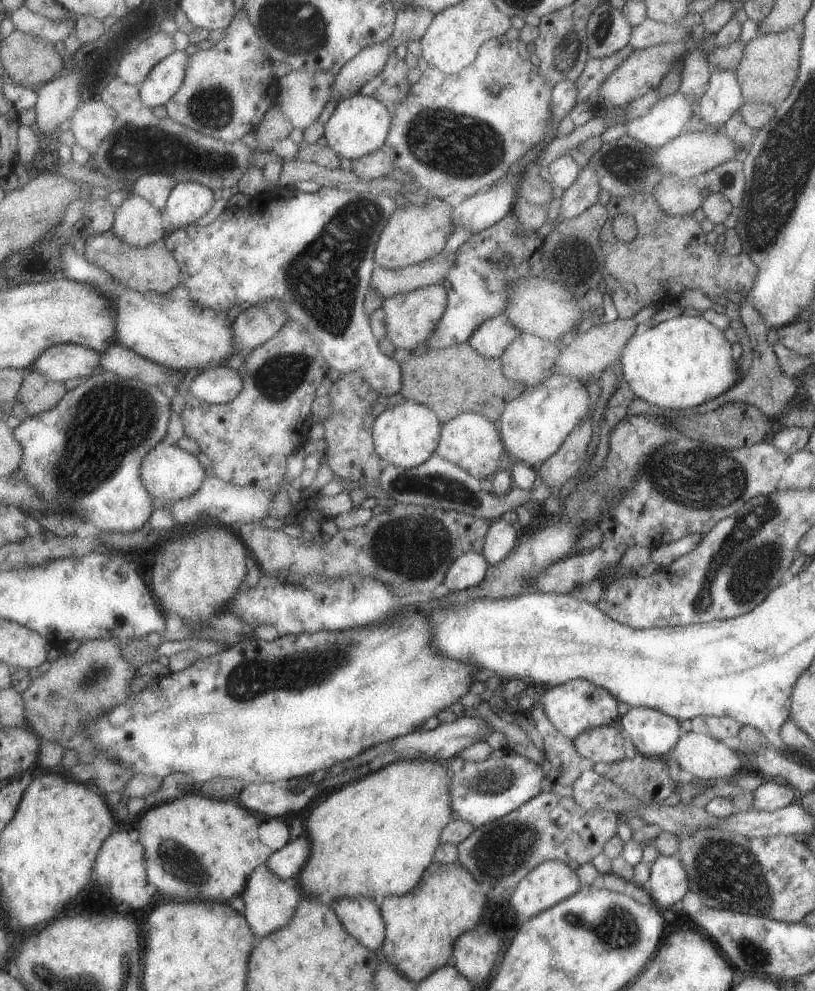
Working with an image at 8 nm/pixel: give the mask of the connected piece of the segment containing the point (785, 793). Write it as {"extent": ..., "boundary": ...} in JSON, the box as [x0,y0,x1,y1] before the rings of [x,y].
{"extent":[753,778,793,811],"boundary":[[[770,778],[763,779],[753,792],[753,809],[775,811],[792,803],[793,790],[789,785],[775,784]]]}

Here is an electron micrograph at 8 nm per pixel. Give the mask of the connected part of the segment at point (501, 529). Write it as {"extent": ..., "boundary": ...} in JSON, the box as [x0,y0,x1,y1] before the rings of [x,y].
{"extent":[484,519,519,569],"boundary":[[[497,519],[489,530],[488,539],[485,542],[484,556],[491,569],[499,566],[519,544],[518,526],[504,519]]]}

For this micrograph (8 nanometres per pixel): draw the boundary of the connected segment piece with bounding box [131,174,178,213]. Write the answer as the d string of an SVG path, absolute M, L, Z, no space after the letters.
M149 174L141 176L141 179L137 180L131 193L149 200L155 208L159 208L162 213L165 213L170 193L177 186L173 176Z

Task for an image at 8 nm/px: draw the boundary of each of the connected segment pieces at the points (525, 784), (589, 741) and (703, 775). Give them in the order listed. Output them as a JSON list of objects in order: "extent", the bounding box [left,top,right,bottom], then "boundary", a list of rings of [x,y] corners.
[{"extent":[448,746,549,828],"boundary":[[[506,746],[501,750],[492,750],[486,759],[474,762],[455,757],[448,766],[449,774],[452,776],[453,818],[461,818],[479,828],[493,820],[508,816],[523,804],[529,803],[529,800],[537,798],[546,787],[549,787],[548,774],[545,774],[543,766],[537,763]]]},{"extent":[574,724,625,764],"boundary":[[[609,724],[581,732],[581,736],[574,740],[574,744],[581,754],[581,759],[588,759],[595,764],[613,764],[625,758],[624,737],[613,724]]]},{"extent":[667,731,742,782],"boundary":[[[685,731],[685,734],[679,736],[673,746],[673,751],[667,756],[673,756],[681,773],[687,777],[699,778],[706,782],[733,777],[733,774],[737,773],[742,766],[739,752],[733,746],[696,731]]]}]

